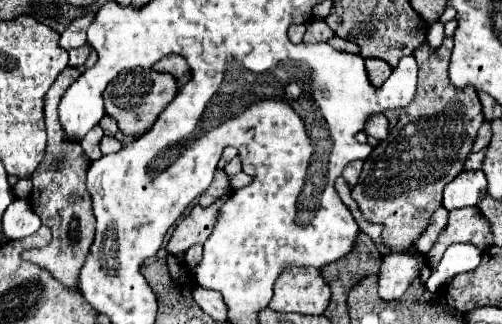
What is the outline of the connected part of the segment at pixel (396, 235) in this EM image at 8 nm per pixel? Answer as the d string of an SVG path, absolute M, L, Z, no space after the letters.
M446 38L444 44L442 44L436 52L430 52L428 44L422 44L422 46L414 52L414 58L416 58L418 68L420 68L420 70L418 70L416 96L414 96L414 100L412 100L406 108L402 108L400 120L398 120L398 124L390 130L390 136L388 136L386 140L382 140L382 142L372 150L372 154L368 156L368 160L364 160L364 170L362 170L360 178L358 178L356 190L352 190L352 198L356 200L362 216L364 216L368 222L372 222L372 224L382 224L382 226L384 226L384 228L382 228L382 244L384 244L390 252L408 250L408 248L414 244L414 240L418 240L418 236L422 236L422 232L426 230L426 224L430 224L430 216L438 210L438 206L442 206L442 188L444 188L450 180L454 180L454 176L458 176L458 174L464 170L464 160L466 160L466 156L470 154L470 146L474 144L474 136L476 136L480 124L484 122L484 114L482 114L482 106L480 106L480 100L478 100L476 90L474 90L472 86L468 86L468 88L464 88L464 90L458 90L458 88L454 88L454 86L450 84L450 80L448 80L448 60L450 60L450 52L452 52L452 38Z

